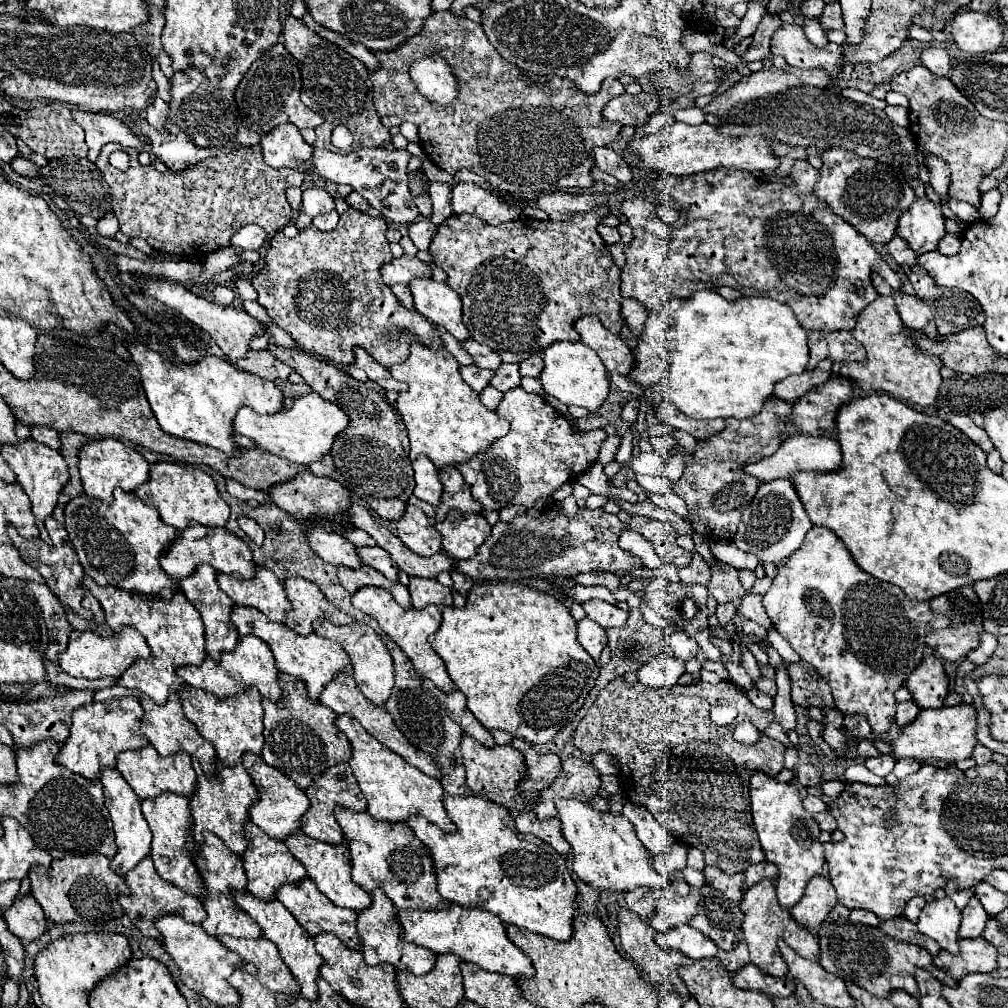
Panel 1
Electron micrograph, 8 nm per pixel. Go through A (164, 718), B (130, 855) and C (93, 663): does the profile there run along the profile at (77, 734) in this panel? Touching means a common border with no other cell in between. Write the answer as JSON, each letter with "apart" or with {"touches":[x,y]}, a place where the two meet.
{"A":{"touches":[140,705]},"B":{"touches":[104,769]},"C":"apart"}

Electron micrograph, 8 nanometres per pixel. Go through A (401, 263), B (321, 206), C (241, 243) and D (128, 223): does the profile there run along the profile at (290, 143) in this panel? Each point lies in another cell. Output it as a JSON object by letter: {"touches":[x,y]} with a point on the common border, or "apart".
{"A":"apart","B":"apart","C":"apart","D":{"touches":[277,167]}}

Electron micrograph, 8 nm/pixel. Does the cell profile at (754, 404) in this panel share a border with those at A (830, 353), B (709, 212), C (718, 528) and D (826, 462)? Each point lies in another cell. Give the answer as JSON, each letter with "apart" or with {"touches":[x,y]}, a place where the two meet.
{"A":{"touches":[808,349]},"B":{"touches":[780,303]},"C":{"touches":[760,410]},"D":"apart"}

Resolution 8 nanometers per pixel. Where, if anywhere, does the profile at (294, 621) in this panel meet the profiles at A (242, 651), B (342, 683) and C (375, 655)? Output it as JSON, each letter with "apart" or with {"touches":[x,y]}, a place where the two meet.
{"A":"apart","B":"apart","C":{"touches":[330,623]}}

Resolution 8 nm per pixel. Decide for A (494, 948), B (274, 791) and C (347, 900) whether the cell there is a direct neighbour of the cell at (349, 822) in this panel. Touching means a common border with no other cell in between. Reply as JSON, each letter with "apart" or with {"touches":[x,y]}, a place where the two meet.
{"A":{"touches":[426,909]},"B":"apart","C":{"touches":[351,871]}}

